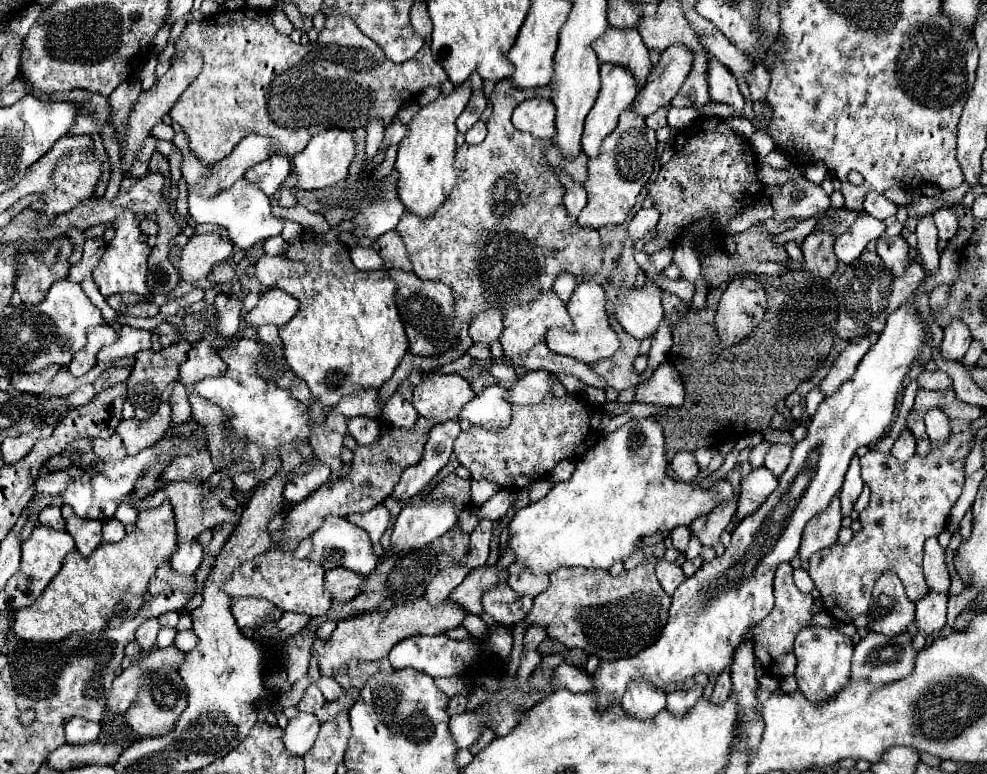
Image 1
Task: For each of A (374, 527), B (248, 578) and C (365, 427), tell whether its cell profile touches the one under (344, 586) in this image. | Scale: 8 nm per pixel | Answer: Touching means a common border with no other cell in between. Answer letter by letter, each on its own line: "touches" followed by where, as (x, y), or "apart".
A: apart
B: touches (326, 586)
C: apart

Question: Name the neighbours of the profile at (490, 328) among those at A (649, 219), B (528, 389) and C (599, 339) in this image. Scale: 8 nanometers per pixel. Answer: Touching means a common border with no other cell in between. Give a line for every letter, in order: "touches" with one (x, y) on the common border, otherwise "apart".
A: apart
B: apart
C: apart

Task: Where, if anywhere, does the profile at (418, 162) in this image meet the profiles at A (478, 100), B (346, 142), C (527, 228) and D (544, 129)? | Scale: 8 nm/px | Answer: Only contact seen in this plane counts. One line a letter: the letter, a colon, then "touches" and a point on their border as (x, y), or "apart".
A: touches (465, 106)
B: apart
C: touches (446, 197)
D: apart

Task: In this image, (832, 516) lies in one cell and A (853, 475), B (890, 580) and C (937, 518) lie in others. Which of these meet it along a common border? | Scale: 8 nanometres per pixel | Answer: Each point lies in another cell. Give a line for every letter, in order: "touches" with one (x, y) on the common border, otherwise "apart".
A: touches (840, 504)
B: apart
C: touches (823, 549)

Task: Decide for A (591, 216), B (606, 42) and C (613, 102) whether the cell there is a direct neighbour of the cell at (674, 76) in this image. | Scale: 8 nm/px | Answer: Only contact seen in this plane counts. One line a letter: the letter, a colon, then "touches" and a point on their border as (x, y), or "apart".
A: touches (635, 114)
B: touches (647, 76)
C: touches (635, 97)

